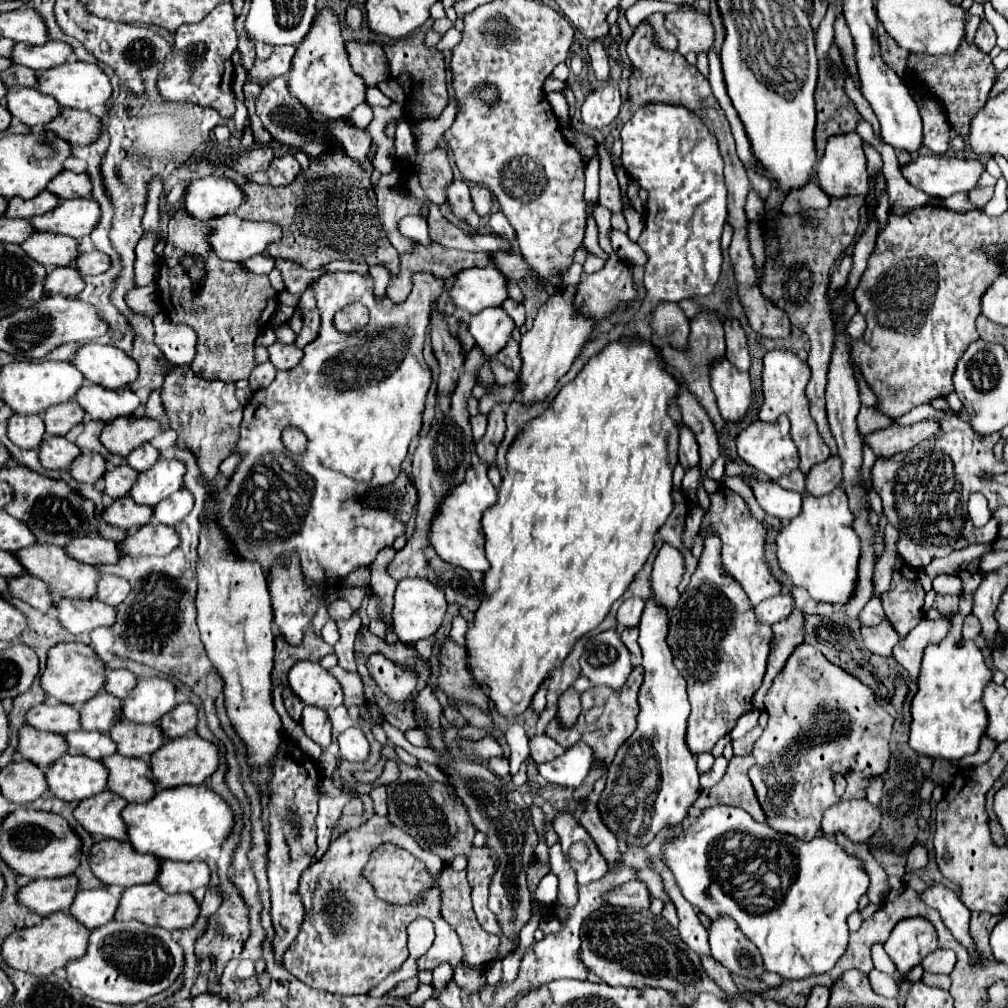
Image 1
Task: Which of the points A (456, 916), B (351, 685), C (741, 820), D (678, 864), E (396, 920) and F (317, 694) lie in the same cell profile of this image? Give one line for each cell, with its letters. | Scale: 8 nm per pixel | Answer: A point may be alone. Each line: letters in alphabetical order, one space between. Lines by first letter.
A
B
C D
E
F

